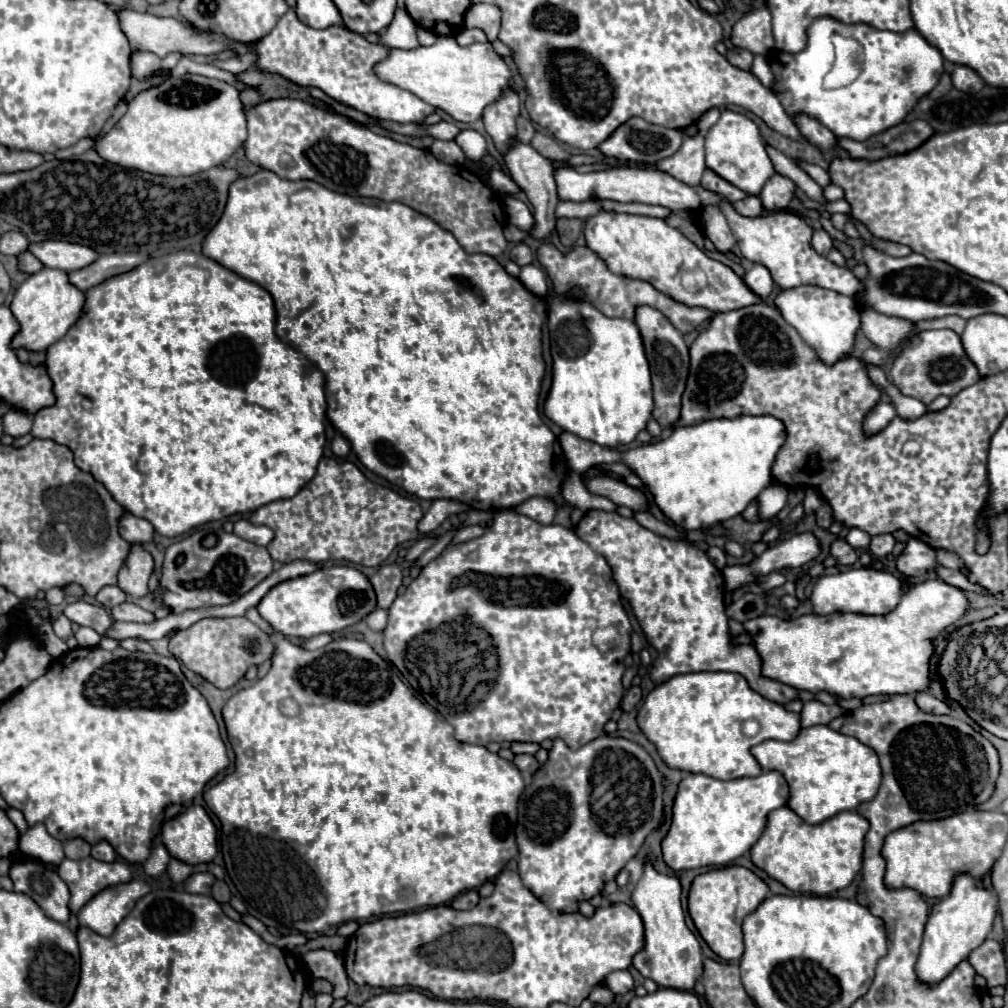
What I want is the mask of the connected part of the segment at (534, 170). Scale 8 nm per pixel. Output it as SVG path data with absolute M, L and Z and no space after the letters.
M514 144L514 148L510 148L510 152L506 152L506 156L502 156L504 160L504 168L510 172L512 180L526 192L528 200L534 206L534 218L536 224L530 232L520 232L514 225L509 224L504 229L504 236L508 242L520 242L526 236L534 236L538 240L546 240L550 236L550 232L556 228L556 216L554 216L554 208L558 204L558 194L556 194L556 182L554 182L554 172L556 172L556 164L544 156L540 156L530 144Z

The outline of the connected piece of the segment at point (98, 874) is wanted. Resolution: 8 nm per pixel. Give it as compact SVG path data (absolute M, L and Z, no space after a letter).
M92 856L82 860L64 858L56 872L70 888L70 894L72 894L70 910L74 914L100 890L114 884L126 884L132 880L132 870L128 862L116 860L108 864L108 862L94 860Z

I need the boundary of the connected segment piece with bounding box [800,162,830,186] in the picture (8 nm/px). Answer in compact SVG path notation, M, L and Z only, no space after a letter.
M800 162L800 168L806 170L820 186L828 186L830 184L830 176L826 170L822 170L820 166L814 166L814 164L806 164L806 162Z

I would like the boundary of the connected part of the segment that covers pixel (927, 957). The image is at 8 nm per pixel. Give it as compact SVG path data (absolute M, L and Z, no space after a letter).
M960 874L954 880L952 892L942 898L926 922L920 954L916 960L916 976L922 984L938 984L944 980L968 954L978 948L990 934L996 916L996 898L992 890L986 890L978 880L968 874Z

